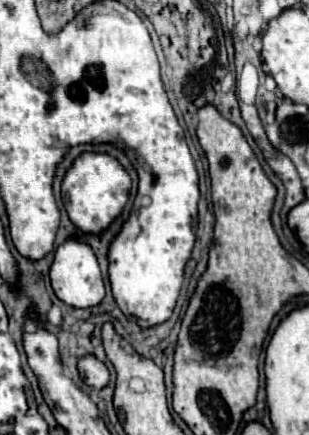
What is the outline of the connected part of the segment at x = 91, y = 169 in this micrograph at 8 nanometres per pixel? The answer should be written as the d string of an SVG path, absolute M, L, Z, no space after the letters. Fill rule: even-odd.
M82 152L66 170L62 180L62 200L70 220L82 230L98 234L122 212L130 194L130 176L126 168L110 154Z

